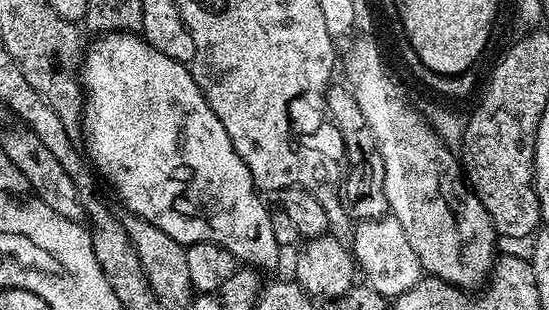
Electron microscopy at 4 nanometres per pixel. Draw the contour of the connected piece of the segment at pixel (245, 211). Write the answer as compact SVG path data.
M110 31L94 39L97 40L90 47L88 44L84 52L79 72L85 96L84 150L88 162L97 166L96 174L101 174L117 190L118 197L125 202L124 210L151 221L182 245L214 243L230 251L234 260L254 269L275 266L283 251L271 229L270 208L265 207L261 200L264 198L255 190L243 157L235 153L223 121L215 117L199 85L195 85L192 70L159 53L137 33Z

